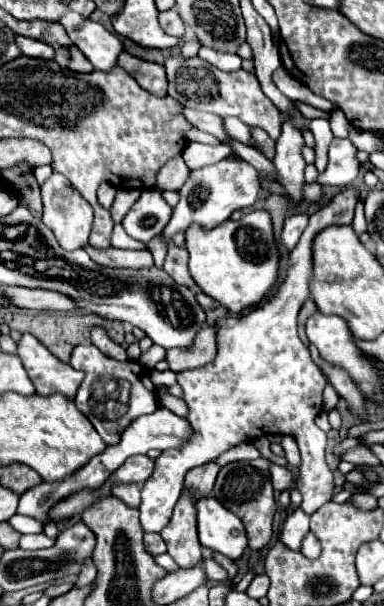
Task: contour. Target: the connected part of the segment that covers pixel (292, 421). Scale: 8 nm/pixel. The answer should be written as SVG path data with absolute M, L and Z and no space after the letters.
M346 189L342 193L338 193L328 205L322 205L312 217L310 217L310 225L306 227L306 231L302 233L298 245L292 249L290 253L290 263L288 263L288 277L284 279L284 283L280 283L270 299L266 299L260 309L250 311L250 313L240 314L236 316L228 316L218 320L218 355L210 365L204 367L196 367L192 371L182 371L178 373L178 383L184 389L184 401L190 407L188 413L188 421L192 423L194 435L190 439L190 443L186 447L180 449L170 449L170 451L162 451L160 457L154 461L154 471L152 475L140 485L142 491L142 507L140 507L140 521L144 531L162 531L170 517L172 517L172 509L178 501L178 495L184 487L184 475L188 469L196 467L196 465L204 465L214 461L218 455L222 455L224 451L228 451L230 447L238 445L240 441L252 441L258 435L292 435L300 447L300 455L302 455L302 465L300 465L300 473L296 477L296 487L302 493L302 509L304 513L312 515L318 507L322 507L324 503L330 501L330 495L334 493L334 475L328 469L326 461L324 461L324 449L326 449L326 433L320 431L314 425L316 415L322 411L322 389L326 385L326 377L322 375L322 371L318 369L318 365L312 361L308 347L300 341L298 331L296 331L296 319L298 319L298 311L302 307L302 303L310 297L310 279L314 275L314 261L312 261L312 243L314 237L332 225L350 225L352 217L354 217L354 207L358 203L358 191L356 189Z

